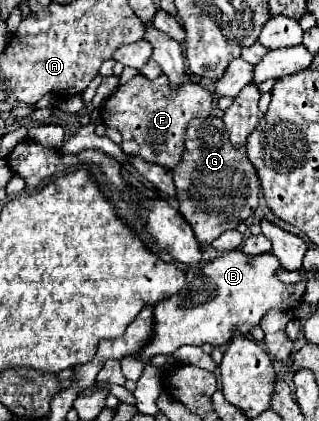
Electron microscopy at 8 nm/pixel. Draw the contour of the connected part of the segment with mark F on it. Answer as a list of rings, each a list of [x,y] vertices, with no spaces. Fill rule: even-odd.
[[[164,73],[154,81],[136,75],[128,83],[118,85],[118,89],[102,103],[100,117],[104,125],[120,131],[122,135],[120,147],[126,155],[138,155],[148,163],[172,169],[176,167],[184,151],[184,129],[188,121],[194,117],[208,117],[212,107],[214,95],[200,83],[194,83],[190,77],[188,83],[172,87]]]

